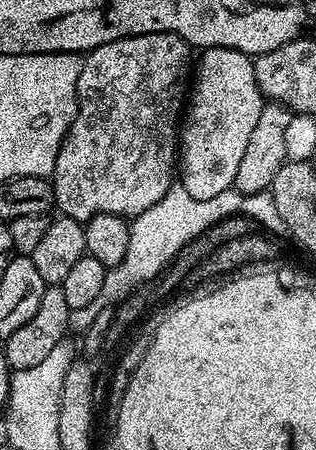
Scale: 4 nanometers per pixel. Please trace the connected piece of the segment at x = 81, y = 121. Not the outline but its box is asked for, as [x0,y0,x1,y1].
[51,31,191,224]

